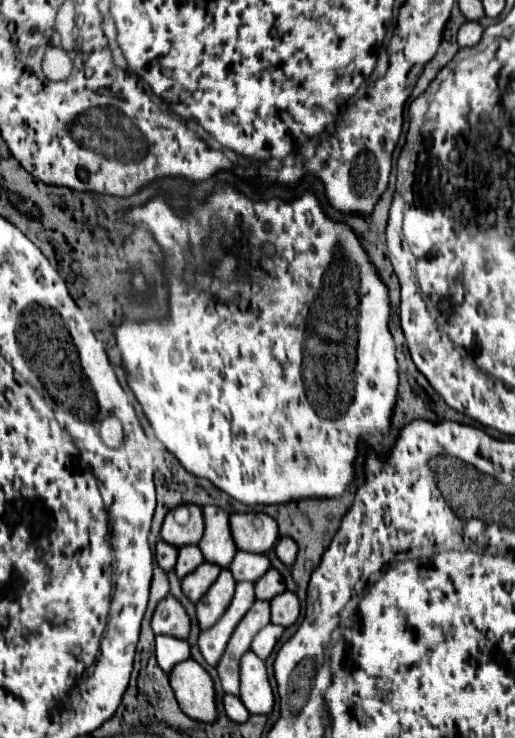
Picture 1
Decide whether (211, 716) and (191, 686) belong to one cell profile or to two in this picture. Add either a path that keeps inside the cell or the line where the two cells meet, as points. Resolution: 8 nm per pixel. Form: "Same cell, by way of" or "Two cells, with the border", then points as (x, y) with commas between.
Same cell, by way of (197, 694)

